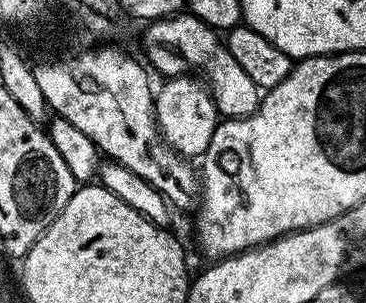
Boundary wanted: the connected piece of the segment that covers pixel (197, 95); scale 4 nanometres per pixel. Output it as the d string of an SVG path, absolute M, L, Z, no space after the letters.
M175 76L167 80L166 86L156 93L156 116L158 119L158 131L162 134L162 140L187 159L201 158L210 148L214 132L220 124L220 114L214 104L214 96L209 88L197 81L197 76Z

